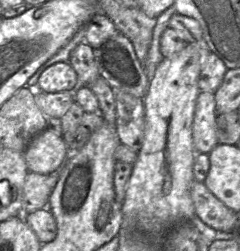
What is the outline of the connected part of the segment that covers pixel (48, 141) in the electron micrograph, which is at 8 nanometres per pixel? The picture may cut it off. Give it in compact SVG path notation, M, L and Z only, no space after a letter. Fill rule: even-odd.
M45 129L29 143L24 158L29 172L44 175L57 171L68 153L63 137Z

